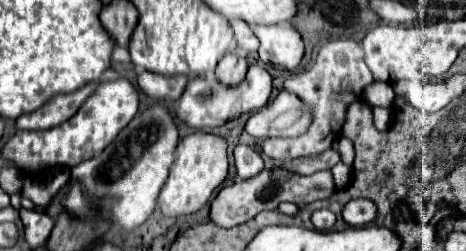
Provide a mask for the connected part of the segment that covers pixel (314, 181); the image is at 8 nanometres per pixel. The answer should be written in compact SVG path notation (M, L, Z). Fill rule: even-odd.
M274 166L270 172L262 170L260 174L248 180L234 182L222 188L212 202L210 218L222 228L232 228L232 226L248 222L252 216L256 216L262 210L276 210L280 202L292 202L298 206L306 206L308 202L328 198L332 192L334 192L334 182L332 182L330 170L322 170L310 176L300 176L300 174L292 174L290 170L282 170L280 166Z

